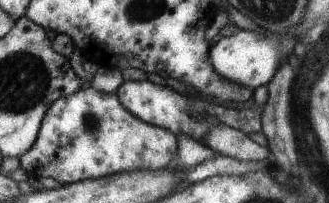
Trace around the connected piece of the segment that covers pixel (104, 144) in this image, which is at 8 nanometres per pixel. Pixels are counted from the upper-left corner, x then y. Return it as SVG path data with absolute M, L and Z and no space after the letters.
M94 88L80 89L73 94L67 95L65 98L59 99L59 101L53 102L48 108L42 120L39 134L36 136L36 142L33 143L29 150L22 154L19 158L20 167L28 174L30 179L36 179L40 176L44 178L53 178L59 182L61 186L64 184L70 184L71 182L81 180L91 180L100 178L101 175L117 174L118 172L139 172L142 170L148 170L155 172L158 170L166 169L170 167L177 152L176 137L172 135L168 129L156 127L153 124L144 123L143 120L139 120L136 116L133 116L131 112L126 111L120 101L117 100L114 92L104 93Z

